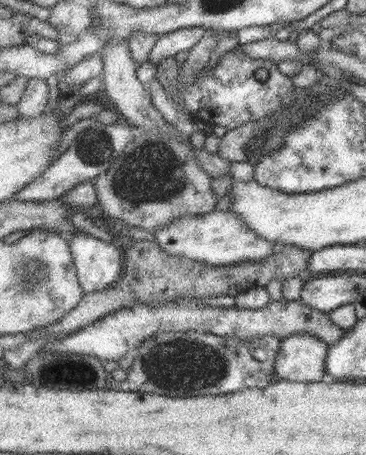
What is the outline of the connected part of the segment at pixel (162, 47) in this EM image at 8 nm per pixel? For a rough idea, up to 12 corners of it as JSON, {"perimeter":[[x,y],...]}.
{"perimeter":[[192,27],[161,35],[150,51],[158,65],[191,50],[206,33]]}

